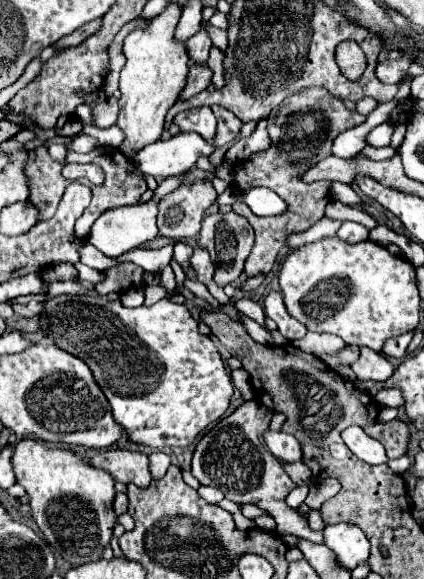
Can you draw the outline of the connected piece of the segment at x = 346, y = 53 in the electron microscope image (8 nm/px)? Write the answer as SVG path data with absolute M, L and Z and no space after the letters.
M345 40L336 47L335 60L341 73L349 80L357 80L365 70L365 54L353 40Z

